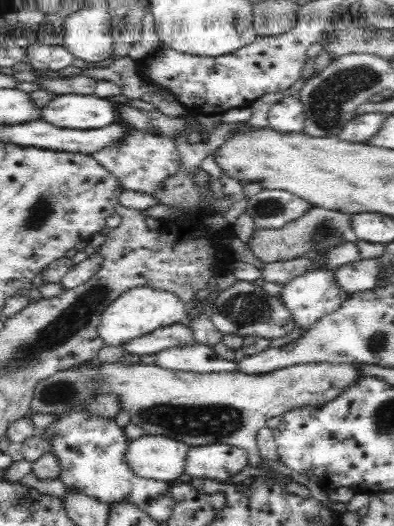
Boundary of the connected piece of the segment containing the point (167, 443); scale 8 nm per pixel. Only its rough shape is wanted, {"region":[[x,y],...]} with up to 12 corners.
{"region":[[143,434],[126,461],[139,477],[171,484],[185,473],[179,439]]}

